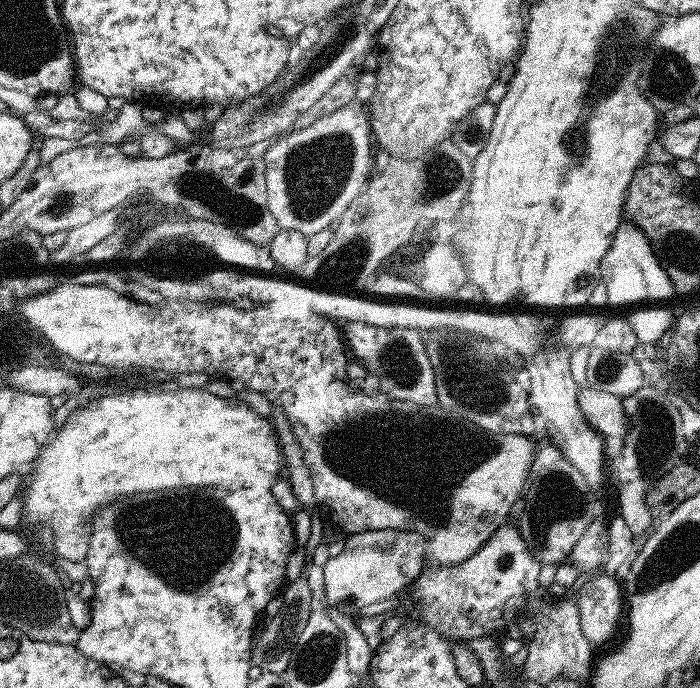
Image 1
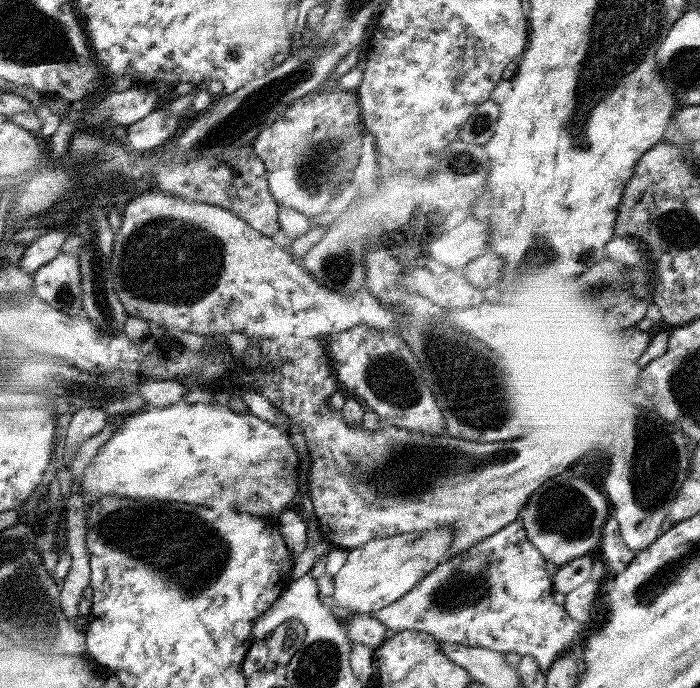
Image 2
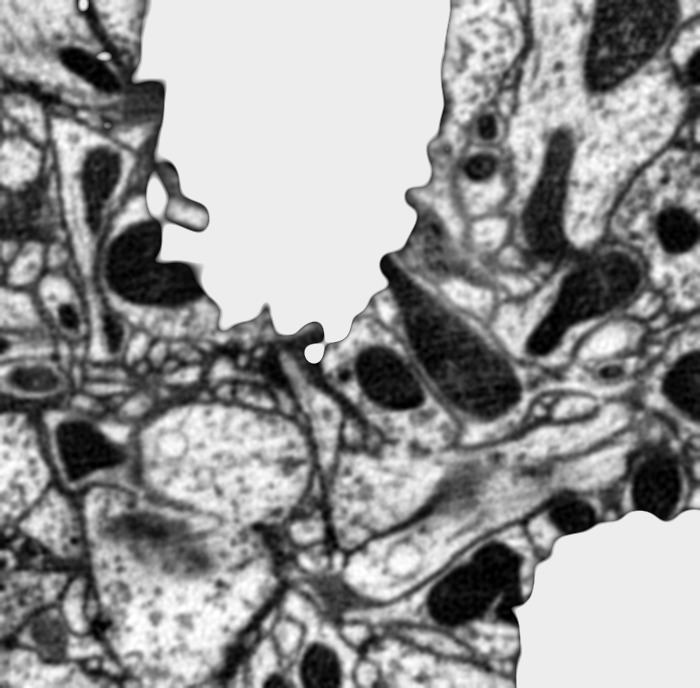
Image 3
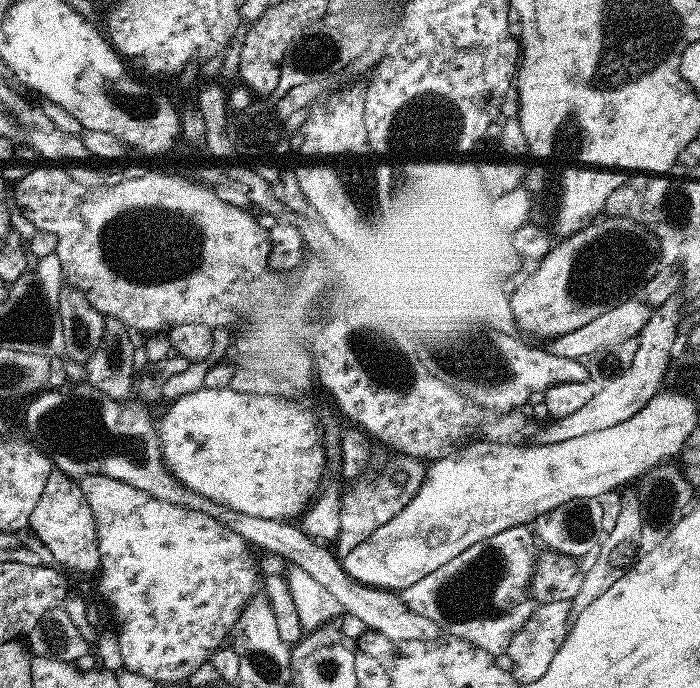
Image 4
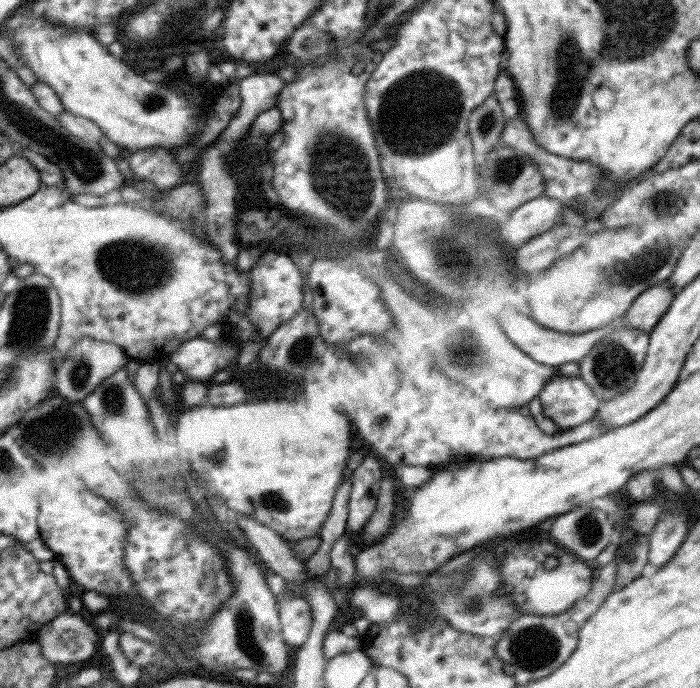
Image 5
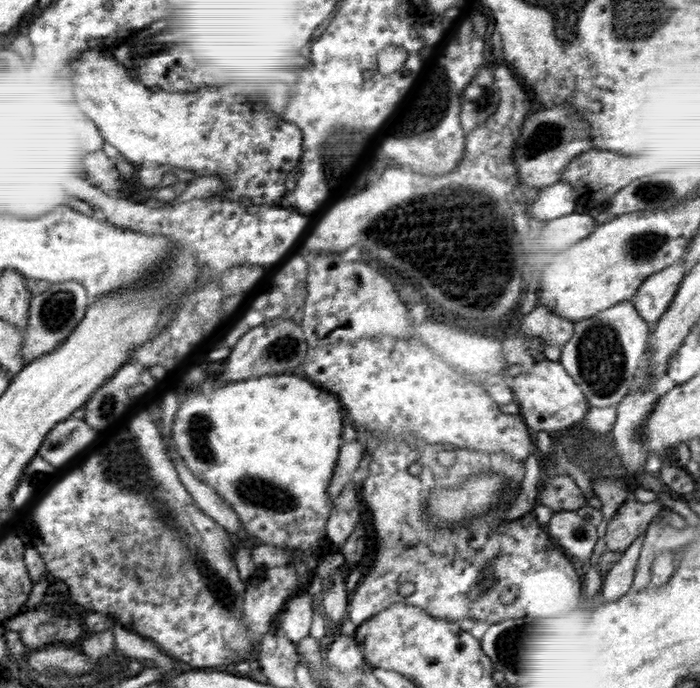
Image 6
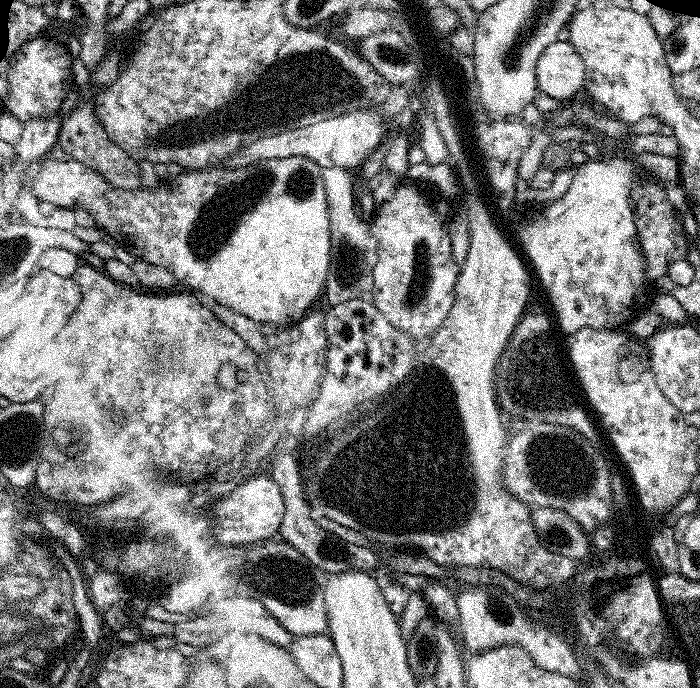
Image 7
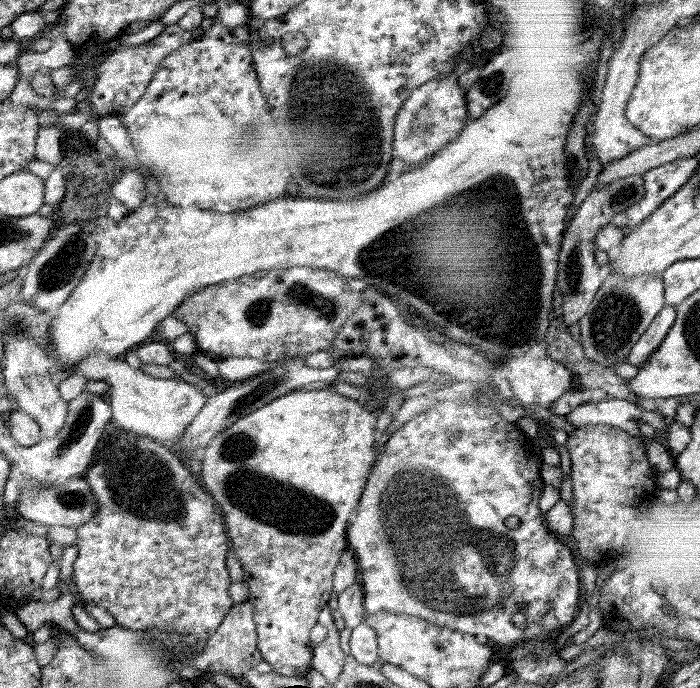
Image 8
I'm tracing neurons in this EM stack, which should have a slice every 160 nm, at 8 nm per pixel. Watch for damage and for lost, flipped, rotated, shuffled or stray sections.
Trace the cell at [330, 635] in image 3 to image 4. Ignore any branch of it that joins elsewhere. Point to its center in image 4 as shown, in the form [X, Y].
[328, 677]

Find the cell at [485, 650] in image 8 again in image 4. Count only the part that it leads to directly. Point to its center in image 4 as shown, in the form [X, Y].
[431, 679]

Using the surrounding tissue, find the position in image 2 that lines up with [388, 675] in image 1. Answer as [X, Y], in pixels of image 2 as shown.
[388, 680]

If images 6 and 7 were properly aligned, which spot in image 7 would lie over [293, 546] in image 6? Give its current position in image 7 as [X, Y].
[164, 229]

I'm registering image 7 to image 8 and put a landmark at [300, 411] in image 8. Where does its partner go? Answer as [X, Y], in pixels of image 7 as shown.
[307, 265]

